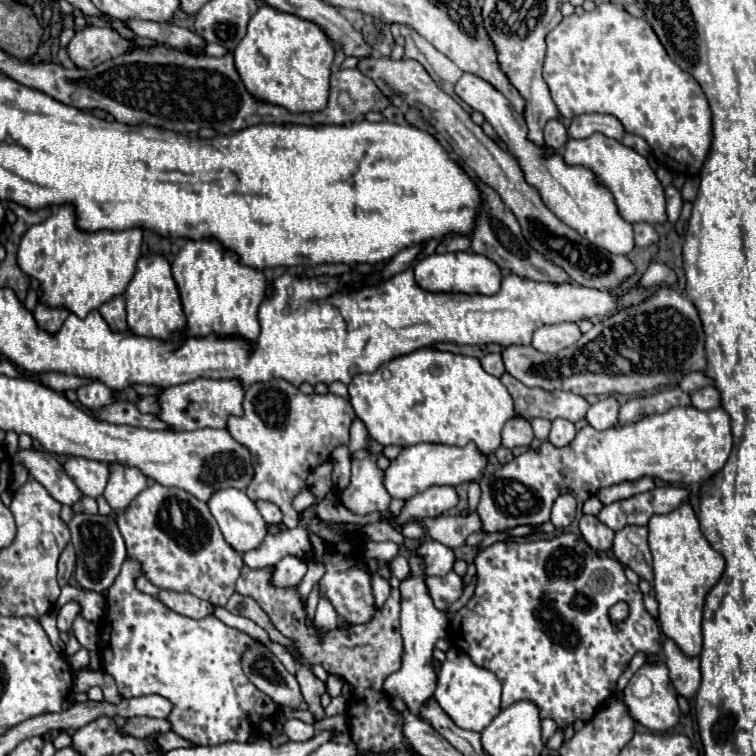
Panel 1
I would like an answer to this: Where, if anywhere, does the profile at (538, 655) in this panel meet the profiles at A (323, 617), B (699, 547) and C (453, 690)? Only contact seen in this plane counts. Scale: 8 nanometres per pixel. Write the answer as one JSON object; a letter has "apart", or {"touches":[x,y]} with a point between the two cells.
{"A":"apart","B":{"touches":[660,627]},"C":{"touches":[485,668]}}

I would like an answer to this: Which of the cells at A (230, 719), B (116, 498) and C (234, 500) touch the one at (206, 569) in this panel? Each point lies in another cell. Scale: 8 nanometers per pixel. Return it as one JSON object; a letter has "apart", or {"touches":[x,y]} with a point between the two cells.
{"A":{"touches":[138,561]},"B":{"touches":[133,497]},"C":{"touches":[220,530]}}

